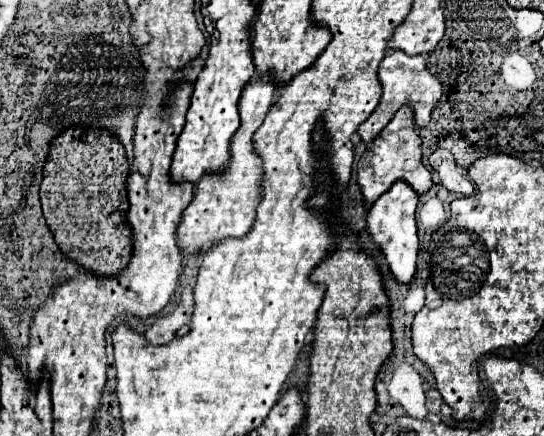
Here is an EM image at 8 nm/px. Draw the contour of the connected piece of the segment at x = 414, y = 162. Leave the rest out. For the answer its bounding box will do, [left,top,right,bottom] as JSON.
[358,106,432,204]

